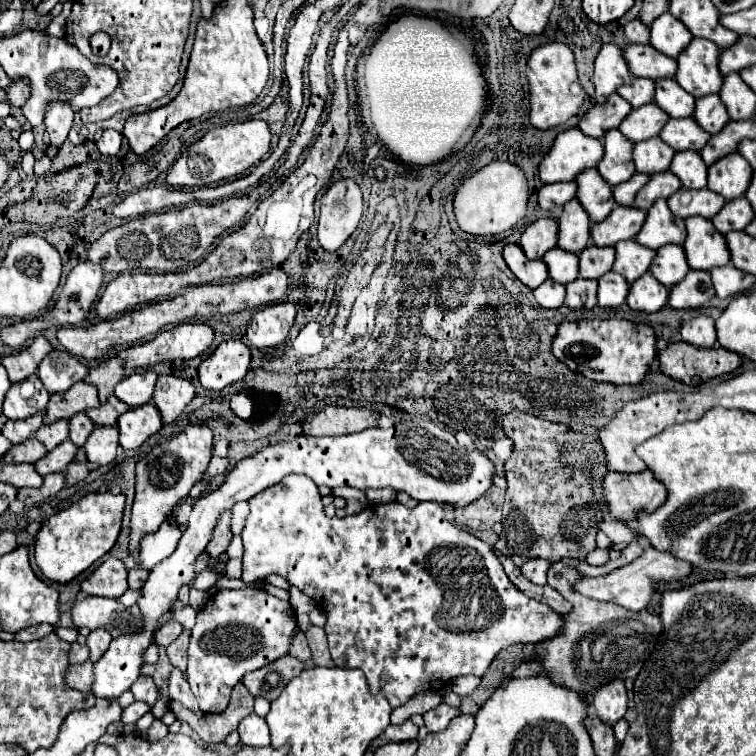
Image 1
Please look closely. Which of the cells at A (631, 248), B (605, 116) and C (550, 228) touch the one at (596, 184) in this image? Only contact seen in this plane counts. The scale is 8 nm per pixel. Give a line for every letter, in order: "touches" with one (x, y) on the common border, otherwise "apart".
A: apart
B: apart
C: apart

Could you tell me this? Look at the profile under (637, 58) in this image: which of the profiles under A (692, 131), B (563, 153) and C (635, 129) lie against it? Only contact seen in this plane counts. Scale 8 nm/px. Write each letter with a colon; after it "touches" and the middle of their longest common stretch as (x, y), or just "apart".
A: apart
B: apart
C: apart

